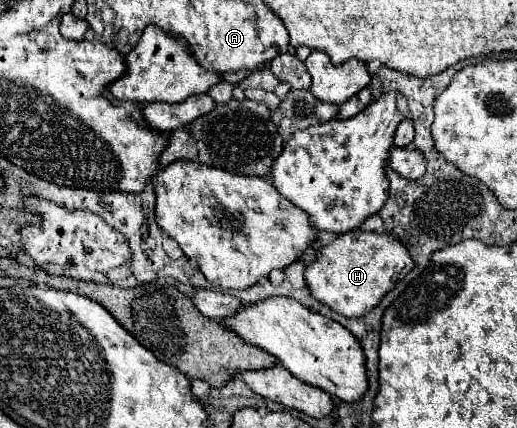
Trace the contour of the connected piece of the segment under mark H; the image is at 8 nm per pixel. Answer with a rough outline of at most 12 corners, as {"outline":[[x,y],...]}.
{"outline":[[351,230],[305,268],[315,300],[347,318],[413,268],[391,234]]}

